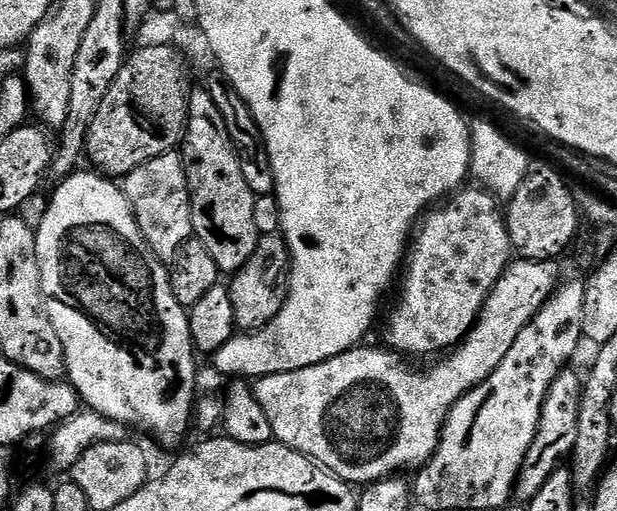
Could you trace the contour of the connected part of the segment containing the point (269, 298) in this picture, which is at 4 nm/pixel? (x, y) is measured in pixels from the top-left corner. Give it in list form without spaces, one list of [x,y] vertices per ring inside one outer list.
[[[282,233],[262,235],[257,248],[253,248],[253,256],[249,256],[241,269],[229,278],[236,327],[243,332],[254,332],[270,324],[277,312],[281,312],[283,301],[287,298],[290,277],[287,241]]]

